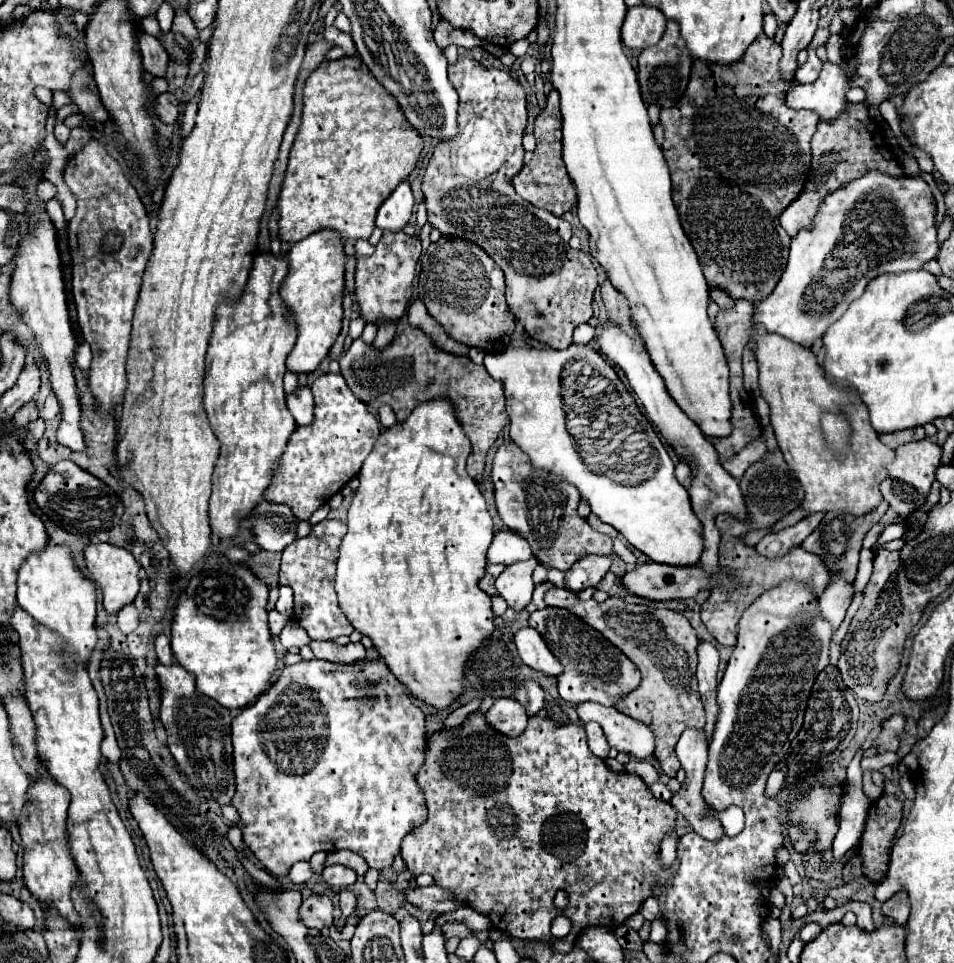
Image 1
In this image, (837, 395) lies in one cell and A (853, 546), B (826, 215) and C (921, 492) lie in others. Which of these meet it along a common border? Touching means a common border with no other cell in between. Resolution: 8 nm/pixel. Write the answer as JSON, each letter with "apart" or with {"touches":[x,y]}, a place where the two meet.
{"A":{"touches":[852,514]},"B":{"touches":[780,335]},"C":{"touches":[889,461]}}

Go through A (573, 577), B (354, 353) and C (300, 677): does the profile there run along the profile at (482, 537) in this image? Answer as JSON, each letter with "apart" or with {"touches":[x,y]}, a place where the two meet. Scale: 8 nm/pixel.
{"A":"apart","B":{"touches":[460,423]},"C":{"touches":[397,677]}}

